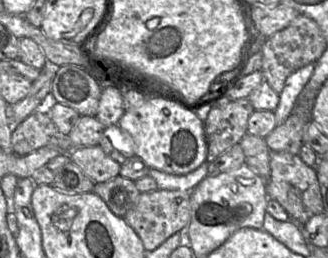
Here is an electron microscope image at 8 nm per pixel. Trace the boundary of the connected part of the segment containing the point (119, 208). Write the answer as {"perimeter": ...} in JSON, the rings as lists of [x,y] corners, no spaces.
{"perimeter":[[[120,175],[106,182],[95,183],[92,193],[101,197],[109,209],[119,217],[125,216],[140,195],[135,181]]]}

